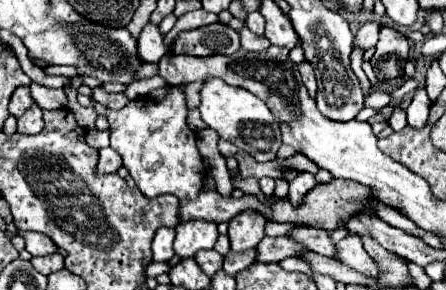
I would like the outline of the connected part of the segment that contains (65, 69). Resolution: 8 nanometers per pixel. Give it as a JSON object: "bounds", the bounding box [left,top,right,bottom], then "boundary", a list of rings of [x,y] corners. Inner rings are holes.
{"bounds":[44,65,78,78],"boundary":[[[66,65],[49,66],[44,69],[44,72],[52,76],[65,76],[69,78],[73,78],[78,75],[78,72],[74,66]]]}

